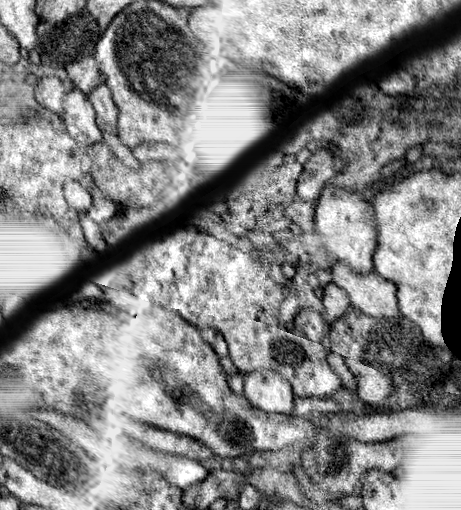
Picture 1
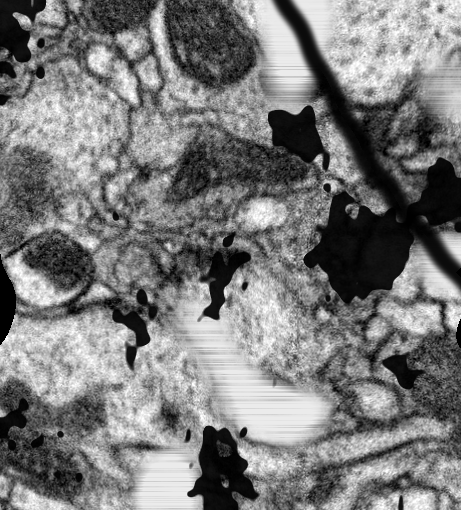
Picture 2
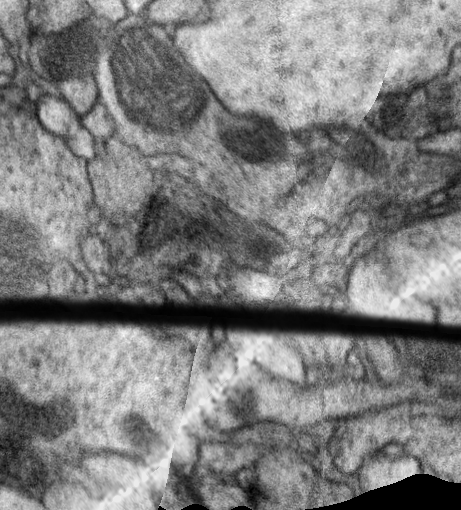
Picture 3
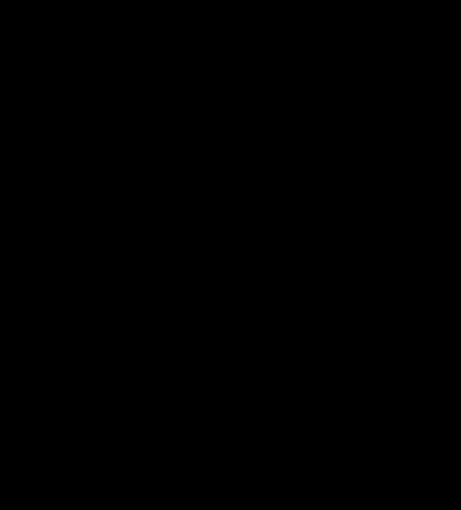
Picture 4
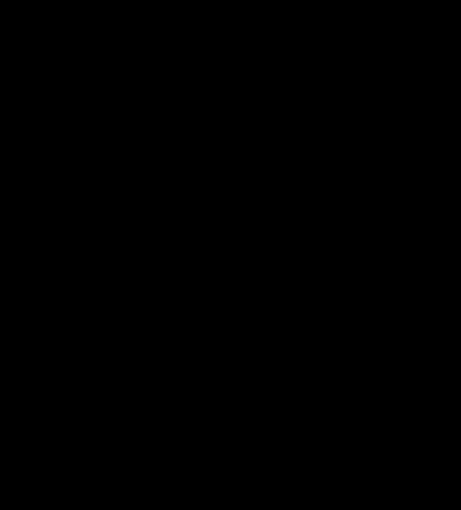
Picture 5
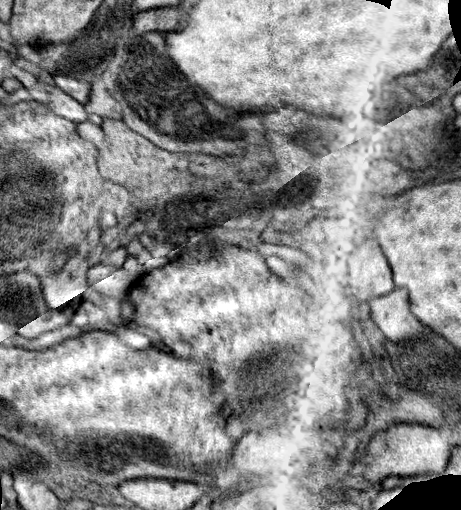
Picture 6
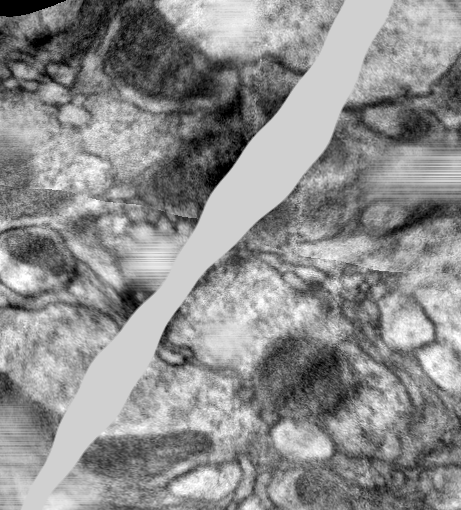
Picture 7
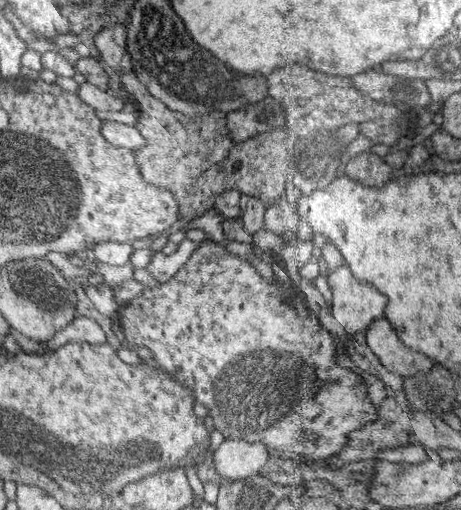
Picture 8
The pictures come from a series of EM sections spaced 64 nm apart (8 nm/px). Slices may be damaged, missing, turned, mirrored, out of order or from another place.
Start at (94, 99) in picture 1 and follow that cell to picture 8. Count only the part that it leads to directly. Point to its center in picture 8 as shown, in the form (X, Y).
(113, 42)

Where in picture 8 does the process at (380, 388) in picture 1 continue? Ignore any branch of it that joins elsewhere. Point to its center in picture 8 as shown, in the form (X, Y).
(432, 430)

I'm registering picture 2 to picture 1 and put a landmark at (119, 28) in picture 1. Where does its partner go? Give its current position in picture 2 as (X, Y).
(170, 0)

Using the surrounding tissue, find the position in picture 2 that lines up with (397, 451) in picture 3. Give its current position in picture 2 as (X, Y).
(411, 485)

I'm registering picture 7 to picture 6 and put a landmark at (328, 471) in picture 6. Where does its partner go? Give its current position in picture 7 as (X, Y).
(376, 500)

